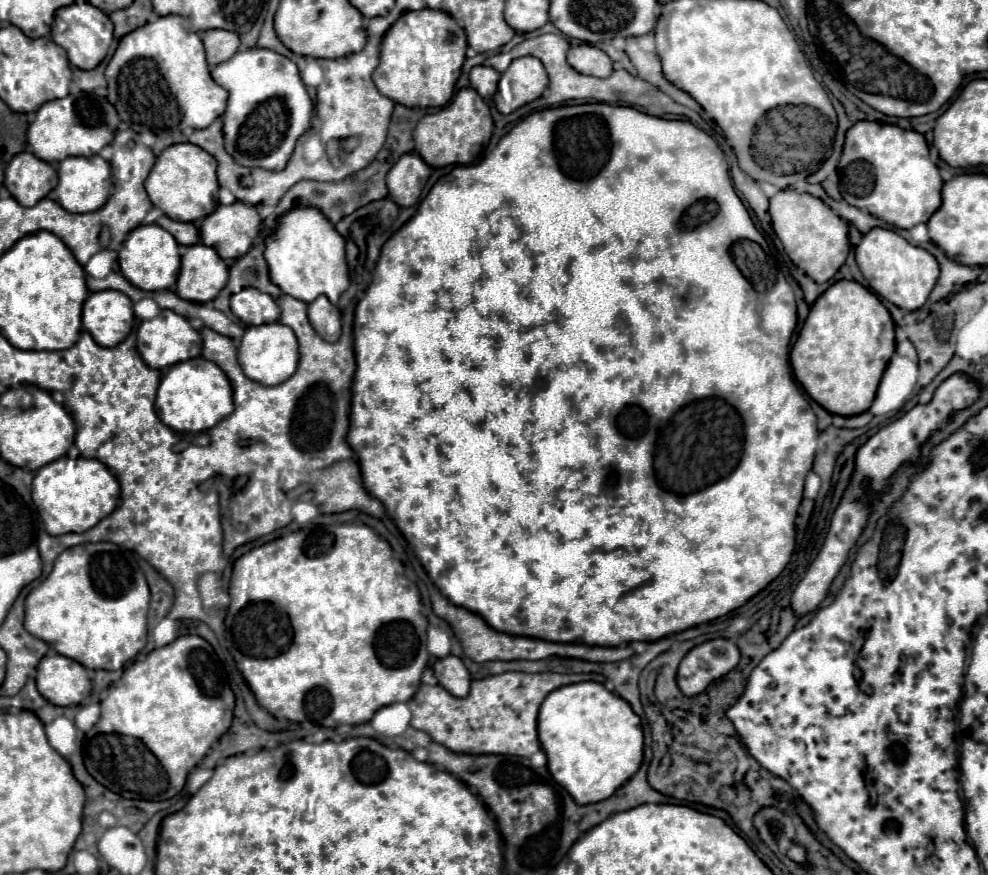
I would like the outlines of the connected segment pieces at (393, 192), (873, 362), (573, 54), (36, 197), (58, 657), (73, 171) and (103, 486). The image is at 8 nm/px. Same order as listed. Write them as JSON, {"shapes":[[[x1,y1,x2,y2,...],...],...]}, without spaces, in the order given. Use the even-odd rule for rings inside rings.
{"shapes":[[[416,152,404,154,386,176,388,196,398,206,414,206,420,200,430,170,432,168,420,158,420,154]],[[838,280,812,304,790,362,796,380,824,410,856,416,870,408,894,348,894,320,876,294,858,282]],[[590,44,572,46,568,50,568,64,580,74,596,78,608,78,614,70,614,62,608,58,608,54]],[[30,152,16,154,4,176,4,186,22,206,34,206,40,202,54,188,54,184,54,168]],[[50,652,40,660,36,686,54,706,76,706,88,698,92,690,86,668,56,652]],[[70,156,64,162,58,164,58,186,54,188,54,192,58,194,58,202,68,212,80,212,82,214,82,212,88,212,88,210,98,210,108,200,110,188,112,188,110,164,100,156,87,158]],[[62,456,48,466,42,466,32,482,32,500,50,536,90,530,116,508,118,494,118,480,102,462,96,462,94,458,72,460,68,456]]]}

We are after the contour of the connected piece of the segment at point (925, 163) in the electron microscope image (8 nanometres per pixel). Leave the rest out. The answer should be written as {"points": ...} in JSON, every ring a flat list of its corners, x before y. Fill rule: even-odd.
{"points":[[856,122,846,132,846,142,842,150,842,158,852,158,850,166,844,170,844,178,840,182,842,198,860,210,868,210,872,216,886,220,888,224,894,224,896,228,910,230,916,224,928,222,930,216,940,208,940,190,942,190,942,178,938,174,936,164,928,156,928,144,922,134,916,130,902,130,892,124,880,124,880,122]]}

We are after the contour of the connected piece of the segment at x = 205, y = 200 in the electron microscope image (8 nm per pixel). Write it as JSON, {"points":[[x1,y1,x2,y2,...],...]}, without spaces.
{"points":[[174,144,166,148,146,180,146,192,150,202,160,208,168,218,178,222,200,220,218,206,218,180,216,180,216,160,194,144]]}

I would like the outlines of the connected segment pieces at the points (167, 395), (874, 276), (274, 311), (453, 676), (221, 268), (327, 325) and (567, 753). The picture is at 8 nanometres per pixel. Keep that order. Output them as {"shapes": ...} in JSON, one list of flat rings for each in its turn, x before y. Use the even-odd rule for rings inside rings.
{"shapes":[[[202,356,170,366,156,394,156,414,168,428,178,432,208,430,228,414,232,414,232,410,234,410,232,386,226,374,214,362,208,362]],[[872,228,864,234,862,242,856,246,856,264,862,276,868,280,870,288,882,298,890,300,898,308,918,310,928,300,936,280,938,280,938,262,936,258,920,246,912,246,900,234,884,228]],[[244,288,234,294,230,300,232,314,250,326,276,322,280,316,280,308,270,294,264,294,256,288]],[[458,656,440,658,434,664,434,676,438,678,438,684,444,686,452,696,464,698,470,690,470,674]],[[194,244,182,256,182,268,176,282,180,298,190,302,210,302,228,282,228,266,216,250]],[[326,296,308,304,308,320,316,334,326,342,336,342,340,338,340,312]],[[598,682,566,684,548,694,538,714,538,740,548,756,552,778,568,790,578,806,610,798,642,762,640,718,628,702]]]}

